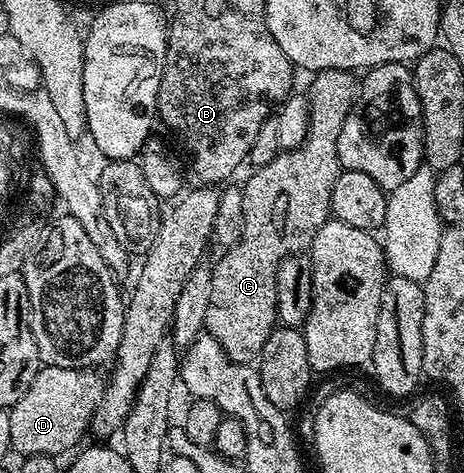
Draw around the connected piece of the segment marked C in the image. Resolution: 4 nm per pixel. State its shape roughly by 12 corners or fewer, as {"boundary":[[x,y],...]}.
{"boundary":[[318,71],[303,145],[243,183],[205,331],[236,363],[278,326],[277,274],[331,217],[352,71]]}

